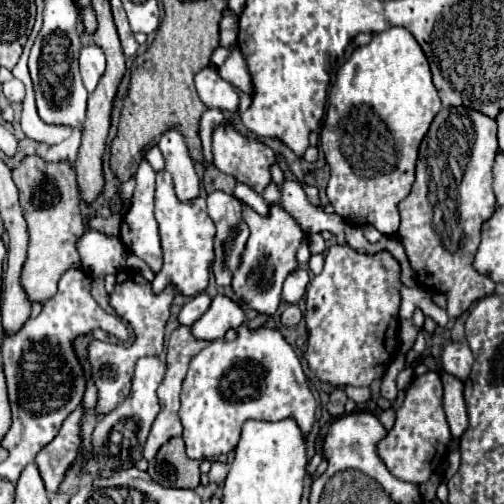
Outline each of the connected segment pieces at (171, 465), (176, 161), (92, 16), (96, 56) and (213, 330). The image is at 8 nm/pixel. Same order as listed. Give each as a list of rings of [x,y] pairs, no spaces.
[[[182,436],[170,438],[156,454],[148,466],[148,474],[154,482],[164,488],[190,488],[194,490],[200,484],[198,462],[190,460],[184,452]]]
[[[168,130],[158,142],[158,148],[166,162],[164,168],[172,174],[176,198],[180,198],[182,202],[192,202],[192,198],[200,194],[200,180],[196,176],[194,162],[188,156],[188,148],[184,144],[182,134],[176,130]]]
[[[91,5],[83,9],[83,24],[88,34],[92,35],[97,29],[97,17]]]
[[[98,46],[82,48],[78,64],[80,64],[80,74],[82,74],[86,90],[94,92],[100,76],[104,74],[104,68],[106,68],[106,56],[104,56],[104,52]]]
[[[216,296],[202,318],[192,324],[192,336],[196,340],[224,338],[230,328],[238,328],[244,322],[244,310],[240,304],[226,296]]]

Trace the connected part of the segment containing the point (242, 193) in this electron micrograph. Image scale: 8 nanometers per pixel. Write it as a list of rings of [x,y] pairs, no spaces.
[[[238,182],[238,184],[236,184],[236,190],[234,190],[234,196],[236,196],[238,200],[242,200],[244,204],[252,206],[252,210],[256,210],[258,214],[268,214],[268,204],[266,204],[266,202],[262,200],[262,196],[256,194],[250,186]]]

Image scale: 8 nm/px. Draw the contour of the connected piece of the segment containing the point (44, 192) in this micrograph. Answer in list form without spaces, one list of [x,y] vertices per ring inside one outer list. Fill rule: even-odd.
[[[26,156],[14,170],[20,192],[20,208],[28,224],[28,256],[22,266],[20,284],[30,302],[46,302],[58,290],[60,276],[70,268],[80,268],[76,240],[84,234],[80,214],[80,194],[76,174],[68,162],[44,162],[40,156]]]

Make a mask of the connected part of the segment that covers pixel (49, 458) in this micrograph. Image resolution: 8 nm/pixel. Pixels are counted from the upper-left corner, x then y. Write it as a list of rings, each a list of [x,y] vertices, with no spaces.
[[[82,406],[66,416],[56,438],[48,446],[44,446],[34,458],[48,492],[58,490],[66,470],[72,466],[80,452],[80,420]]]

